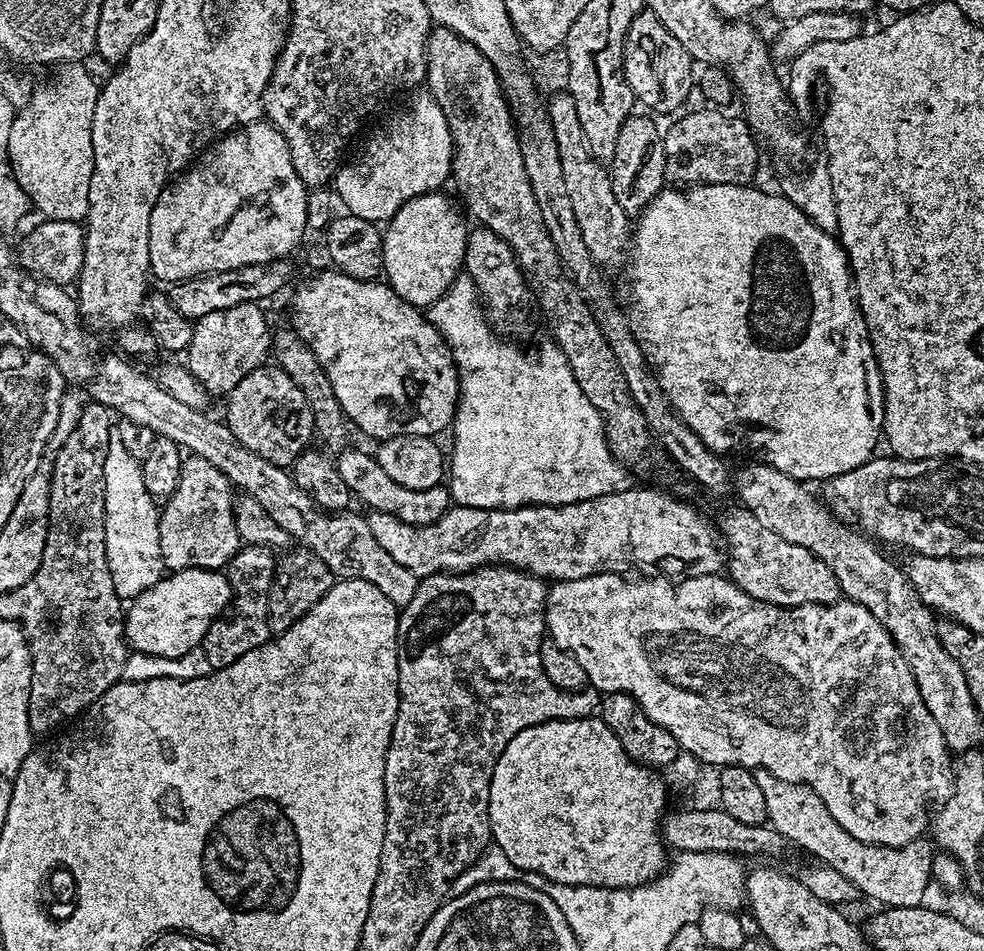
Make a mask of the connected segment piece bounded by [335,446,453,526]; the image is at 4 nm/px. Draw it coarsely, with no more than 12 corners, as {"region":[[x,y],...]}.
{"region":[[371,451],[335,457],[365,509],[430,526],[453,503],[443,483],[398,486]]}

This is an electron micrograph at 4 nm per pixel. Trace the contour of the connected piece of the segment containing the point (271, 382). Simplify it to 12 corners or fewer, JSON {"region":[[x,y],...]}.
{"region":[[275,366],[227,393],[234,438],[291,469],[314,440],[310,402]]}

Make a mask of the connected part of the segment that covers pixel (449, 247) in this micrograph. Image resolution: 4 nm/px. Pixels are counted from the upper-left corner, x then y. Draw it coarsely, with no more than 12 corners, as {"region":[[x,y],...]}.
{"region":[[437,190],[382,232],[385,281],[419,308],[464,268],[470,230]]}

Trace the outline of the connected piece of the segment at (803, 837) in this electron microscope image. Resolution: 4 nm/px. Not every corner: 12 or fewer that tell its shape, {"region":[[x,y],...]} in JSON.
{"region":[[755,776],[767,823],[884,908],[919,908],[934,848],[858,842],[805,784]]}

